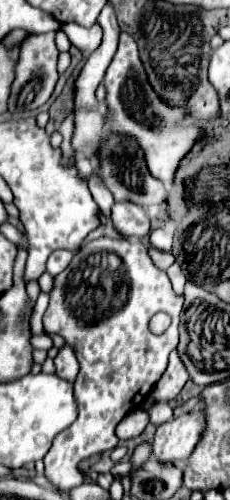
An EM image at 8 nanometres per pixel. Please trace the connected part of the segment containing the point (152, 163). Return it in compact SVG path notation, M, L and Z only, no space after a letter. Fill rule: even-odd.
M121 31L119 35L119 47L113 55L111 65L107 67L103 85L107 87L107 107L109 107L109 121L113 133L125 133L141 145L145 151L145 161L153 177L161 181L171 181L181 157L189 153L193 143L199 139L201 131L197 127L193 129L171 129L175 121L185 117L183 109L171 109L167 107L151 89L149 81L145 81L145 71L137 53L137 43L129 33ZM159 123L159 125L157 125Z

